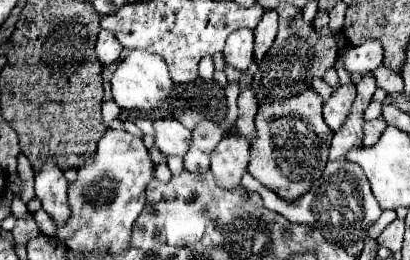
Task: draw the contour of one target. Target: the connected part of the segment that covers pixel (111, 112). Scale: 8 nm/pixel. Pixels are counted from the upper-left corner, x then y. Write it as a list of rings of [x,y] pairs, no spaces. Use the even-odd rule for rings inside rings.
[[[104,101],[102,103],[102,121],[104,121],[104,125],[108,127],[110,125],[110,121],[114,121],[116,117],[120,115],[120,107],[116,105],[116,101]]]

